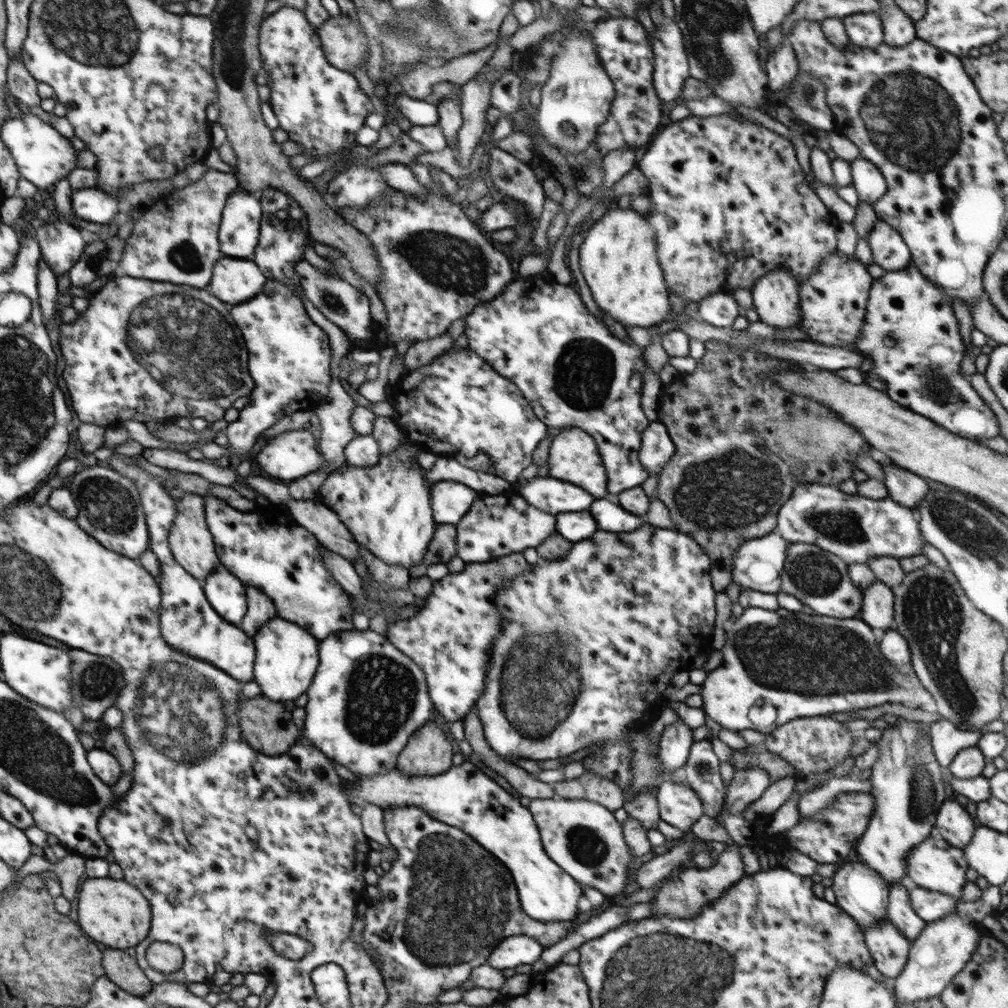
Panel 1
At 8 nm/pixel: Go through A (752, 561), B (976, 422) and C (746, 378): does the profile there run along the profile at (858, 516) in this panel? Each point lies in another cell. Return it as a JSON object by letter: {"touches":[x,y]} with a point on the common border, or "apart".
{"A":{"touches":[781,536]},"B":"apart","C":{"touches":[792,492]}}

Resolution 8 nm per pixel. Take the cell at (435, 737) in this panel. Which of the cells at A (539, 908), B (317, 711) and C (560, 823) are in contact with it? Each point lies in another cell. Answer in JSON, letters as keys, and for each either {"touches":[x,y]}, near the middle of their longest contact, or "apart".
{"A":{"touches":[422,774]},"B":{"touches":[407,741]},"C":"apart"}

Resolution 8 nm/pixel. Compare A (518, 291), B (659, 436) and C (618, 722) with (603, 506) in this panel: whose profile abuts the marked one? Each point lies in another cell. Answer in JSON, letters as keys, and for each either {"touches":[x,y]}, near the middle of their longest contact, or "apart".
{"A":{"touches":[611,501]},"B":"apart","C":{"touches":[621,531]}}

